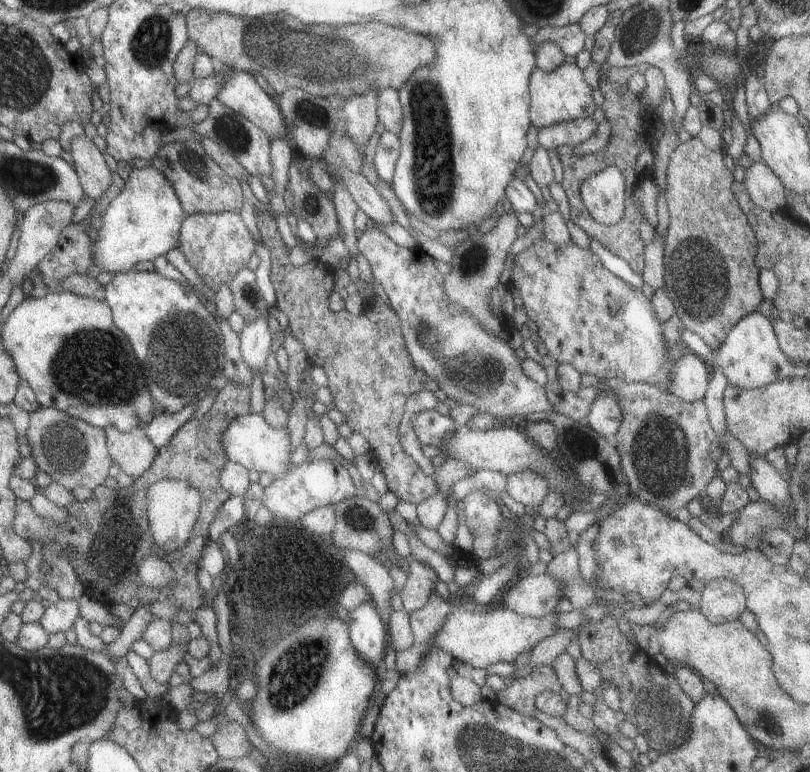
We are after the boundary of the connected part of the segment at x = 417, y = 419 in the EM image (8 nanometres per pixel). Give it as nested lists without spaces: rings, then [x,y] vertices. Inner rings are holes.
[[[435,409],[421,411],[411,417],[411,428],[420,444],[429,444],[440,448],[441,439],[454,428],[449,415],[435,412]]]

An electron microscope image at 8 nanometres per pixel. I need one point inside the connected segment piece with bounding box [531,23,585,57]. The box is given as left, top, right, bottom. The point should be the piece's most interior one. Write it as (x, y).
(569, 38)

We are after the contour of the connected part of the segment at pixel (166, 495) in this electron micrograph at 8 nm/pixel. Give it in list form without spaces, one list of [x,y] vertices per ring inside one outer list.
[[[161,479],[149,485],[146,490],[145,514],[148,531],[157,548],[173,552],[186,544],[192,526],[199,516],[200,496],[198,489],[180,479]]]

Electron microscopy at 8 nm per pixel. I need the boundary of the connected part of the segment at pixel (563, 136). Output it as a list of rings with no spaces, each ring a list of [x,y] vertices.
[[[573,119],[550,124],[540,128],[537,135],[537,146],[546,151],[559,145],[574,147],[596,131],[597,124],[591,119]]]

